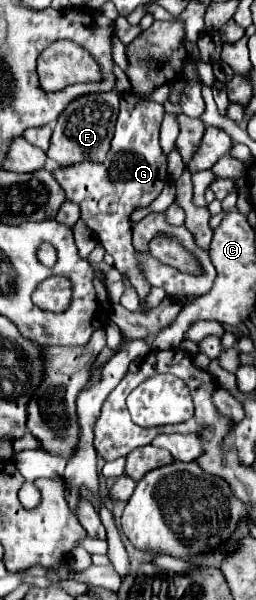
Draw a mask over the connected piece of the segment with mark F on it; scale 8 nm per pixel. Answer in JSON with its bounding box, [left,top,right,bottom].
[48,91,120,169]

